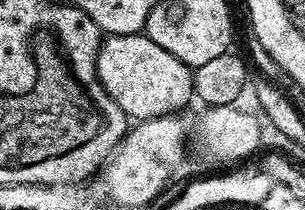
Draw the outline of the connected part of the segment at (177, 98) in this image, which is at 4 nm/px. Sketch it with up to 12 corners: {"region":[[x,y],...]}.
{"region":[[146,34],[108,36],[96,73],[136,122],[179,113],[193,69]]}

